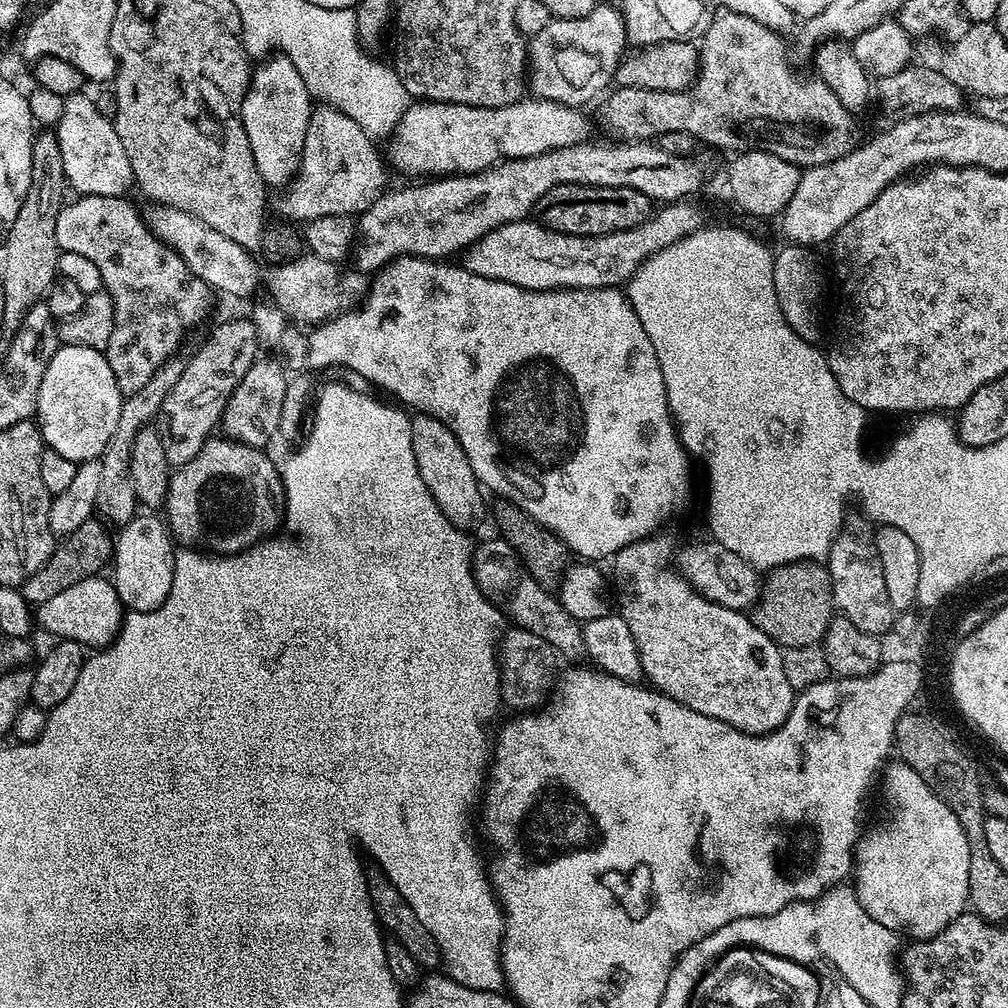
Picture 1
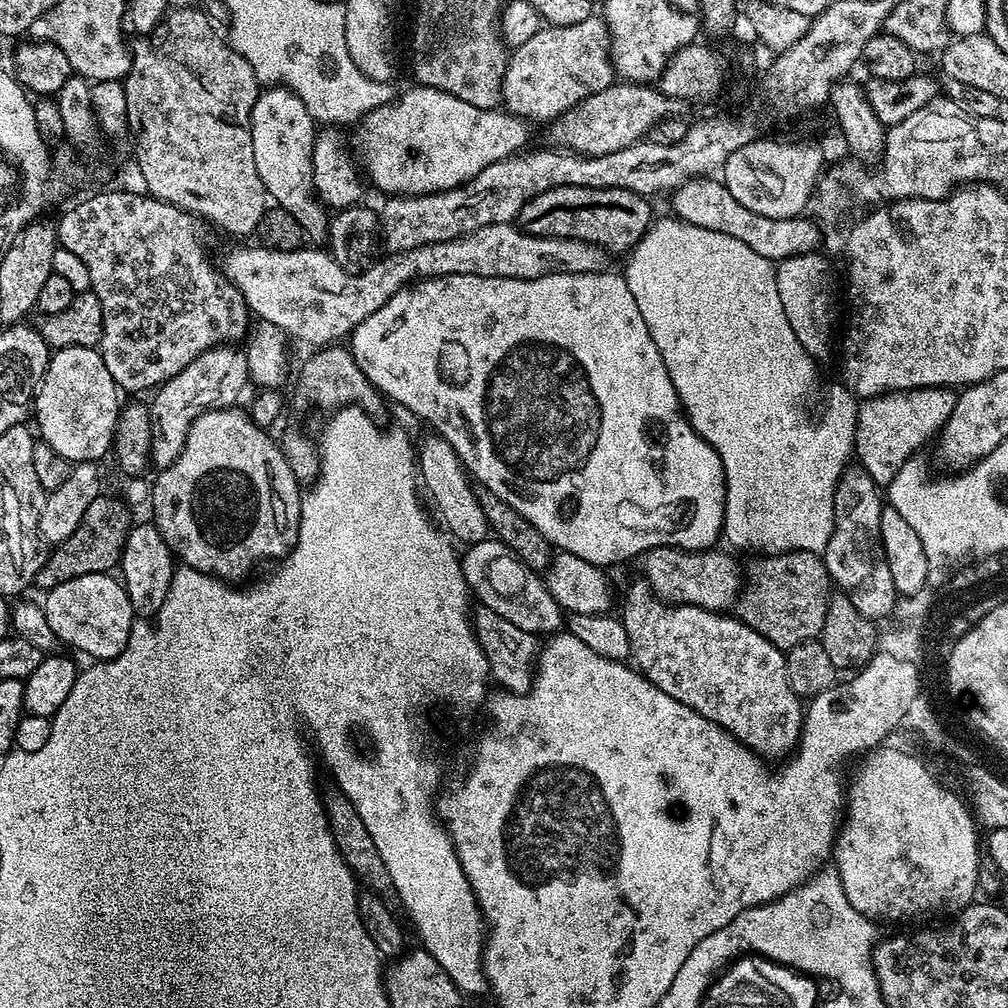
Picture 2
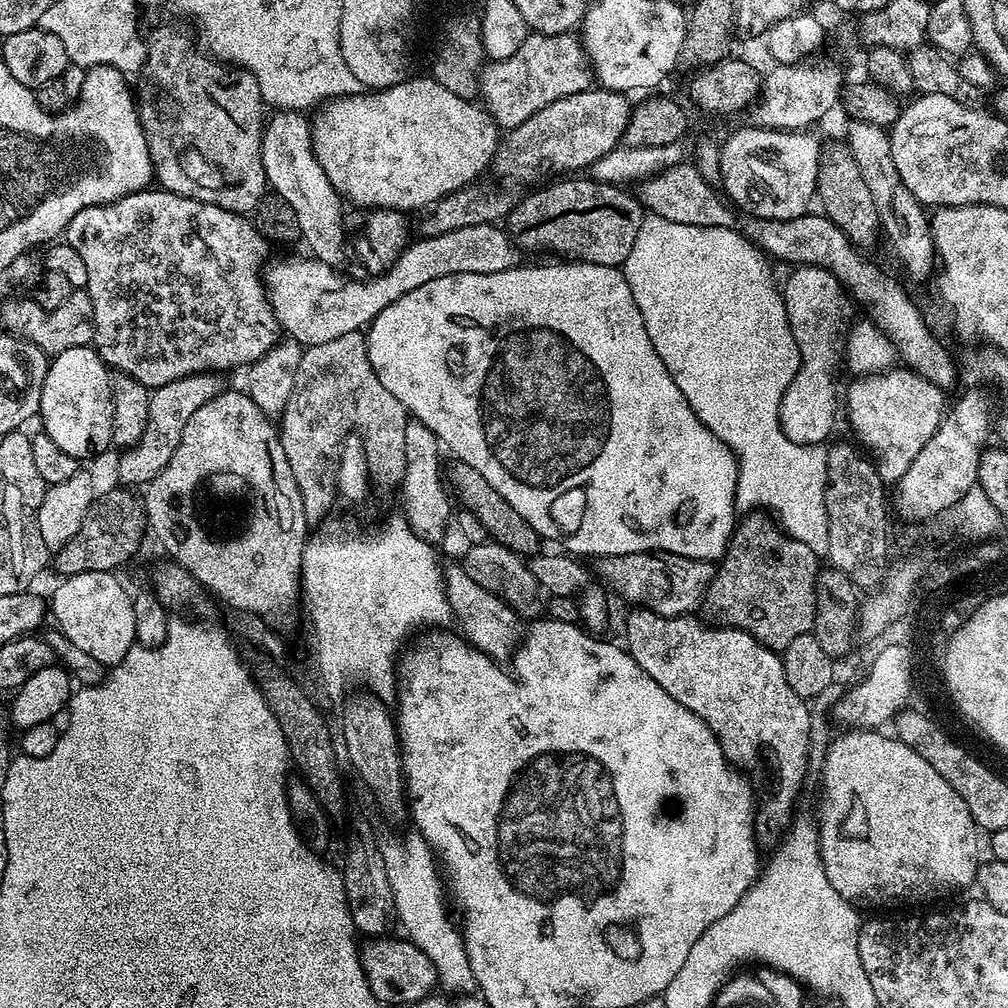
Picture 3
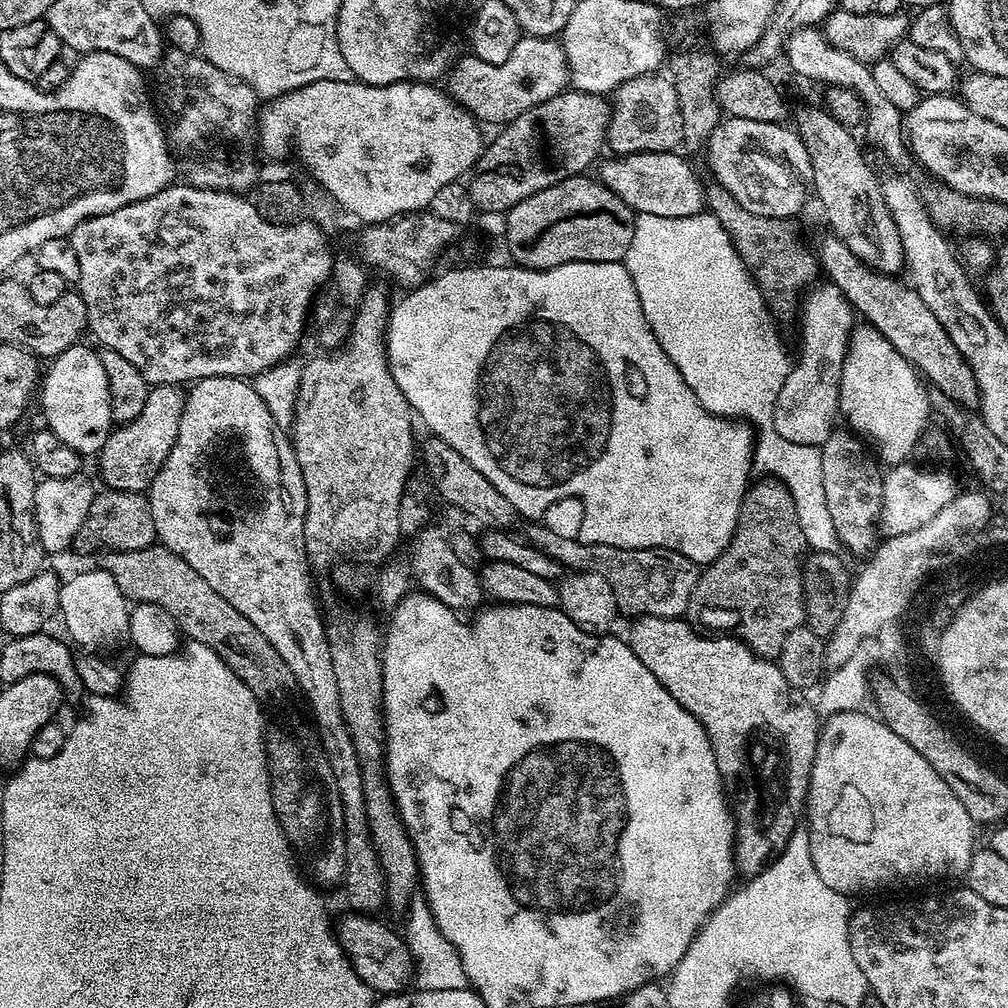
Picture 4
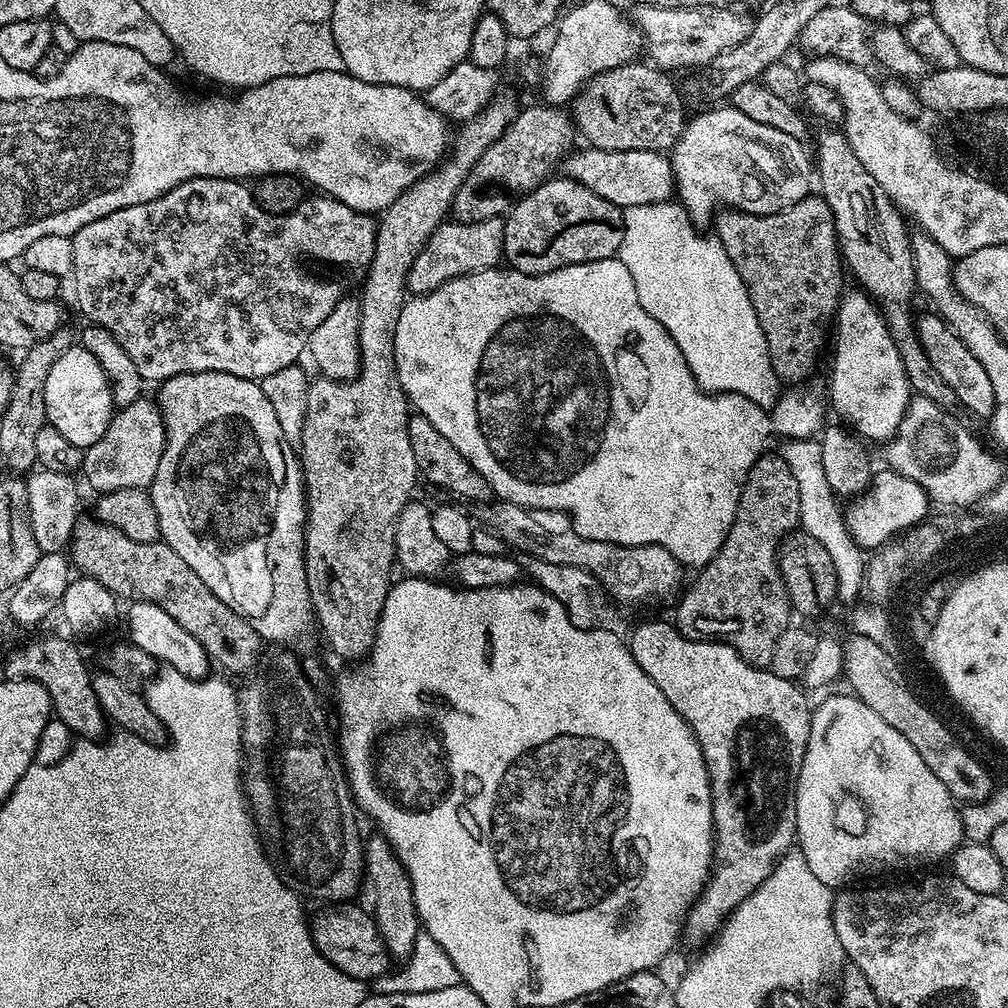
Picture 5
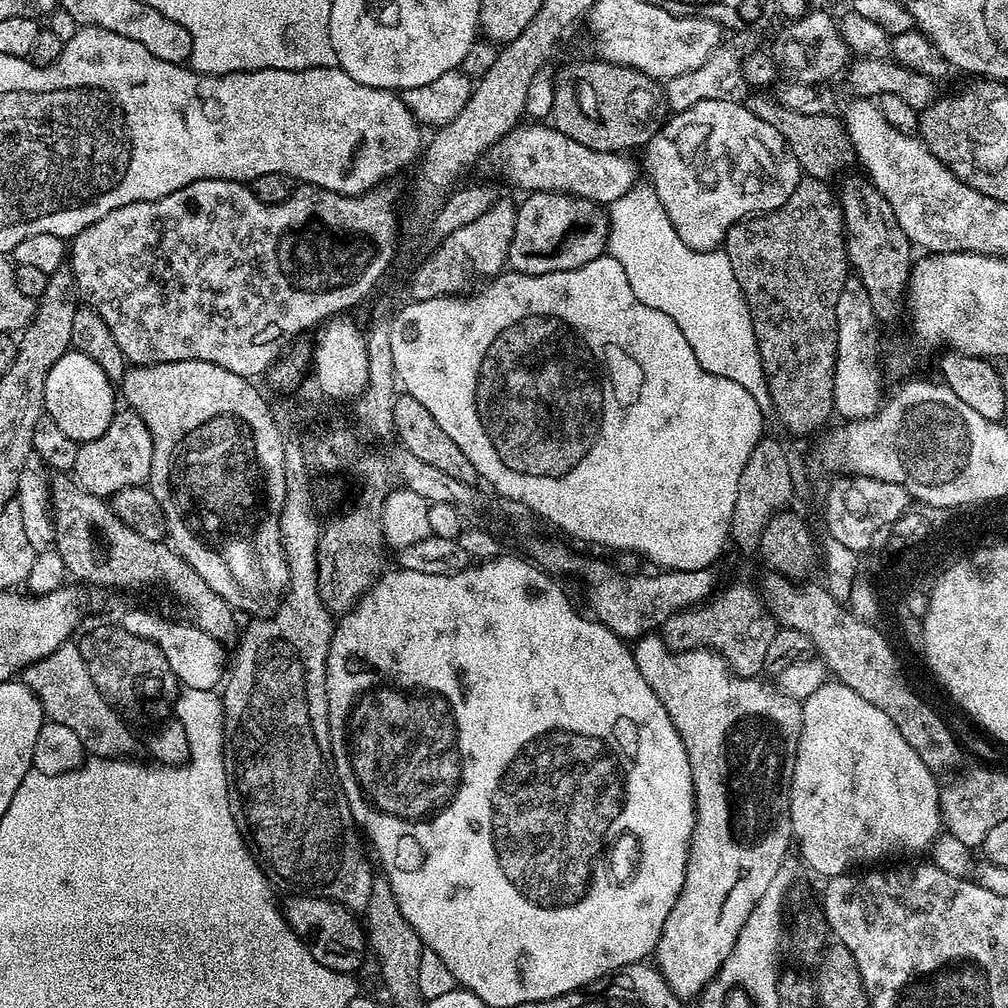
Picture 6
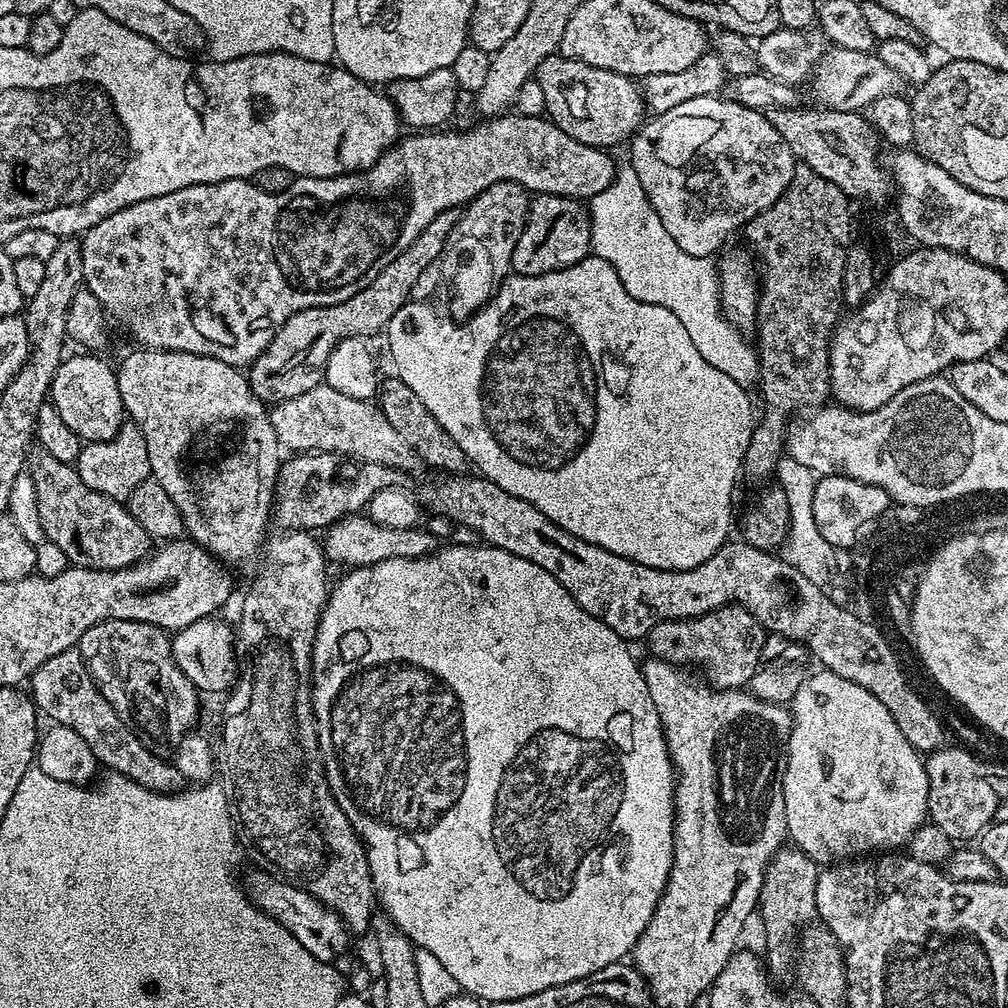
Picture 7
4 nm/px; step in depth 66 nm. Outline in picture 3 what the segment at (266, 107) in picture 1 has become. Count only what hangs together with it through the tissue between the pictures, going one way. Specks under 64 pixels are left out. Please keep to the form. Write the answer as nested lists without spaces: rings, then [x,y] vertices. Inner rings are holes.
[[[278,110],[275,111],[265,123],[263,132],[263,142],[261,144],[264,176],[268,180],[269,187],[275,195],[286,198],[286,202],[294,209],[294,214],[298,217],[298,226],[301,241],[308,248],[307,251],[324,264],[330,266],[336,271],[345,269],[348,260],[346,250],[346,218],[344,215],[343,197],[326,177],[326,172],[322,170],[321,164],[312,148],[312,129],[309,119],[296,110]]]

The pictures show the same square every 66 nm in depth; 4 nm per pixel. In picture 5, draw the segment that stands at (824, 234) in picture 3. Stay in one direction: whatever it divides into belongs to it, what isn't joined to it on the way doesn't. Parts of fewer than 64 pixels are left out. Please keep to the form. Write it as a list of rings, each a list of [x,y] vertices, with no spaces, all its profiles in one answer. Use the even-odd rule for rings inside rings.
[[[591,146],[573,151],[563,161],[562,172],[567,179],[577,180],[586,190],[594,190],[598,198],[614,202],[620,209],[643,204],[663,204],[674,196],[676,179],[672,176],[672,161],[663,151],[602,150]],[[928,310],[924,317],[919,317],[916,324],[917,336],[921,342],[930,364],[955,394],[957,403],[964,406],[976,416],[989,419],[994,408],[994,390],[987,377],[986,370],[978,362],[974,354],[954,334],[953,330],[944,319],[936,315],[935,311]]]

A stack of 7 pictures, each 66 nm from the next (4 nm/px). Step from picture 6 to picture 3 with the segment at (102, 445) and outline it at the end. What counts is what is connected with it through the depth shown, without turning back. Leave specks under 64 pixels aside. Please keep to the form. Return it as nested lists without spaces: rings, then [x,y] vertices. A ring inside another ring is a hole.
[[[195,372],[192,376],[183,376],[174,382],[166,382],[166,386],[152,392],[150,418],[146,422],[146,430],[142,433],[142,438],[138,438],[133,448],[123,449],[119,453],[120,465],[117,466],[116,472],[120,475],[121,485],[146,486],[164,469],[166,462],[174,458],[174,450],[178,450],[178,442],[182,442],[182,430],[186,430],[186,422],[190,422],[194,410],[198,410],[198,406],[202,406],[210,398],[225,391],[226,384],[220,379],[221,377],[216,374]]]

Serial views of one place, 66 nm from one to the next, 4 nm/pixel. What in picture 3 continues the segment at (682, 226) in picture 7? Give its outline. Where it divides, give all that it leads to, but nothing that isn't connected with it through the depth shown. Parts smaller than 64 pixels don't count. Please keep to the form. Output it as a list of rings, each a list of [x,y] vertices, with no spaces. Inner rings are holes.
[[[747,127],[730,133],[719,145],[722,188],[727,199],[747,215],[767,220],[805,215],[808,203],[817,195],[821,142],[804,130]]]

